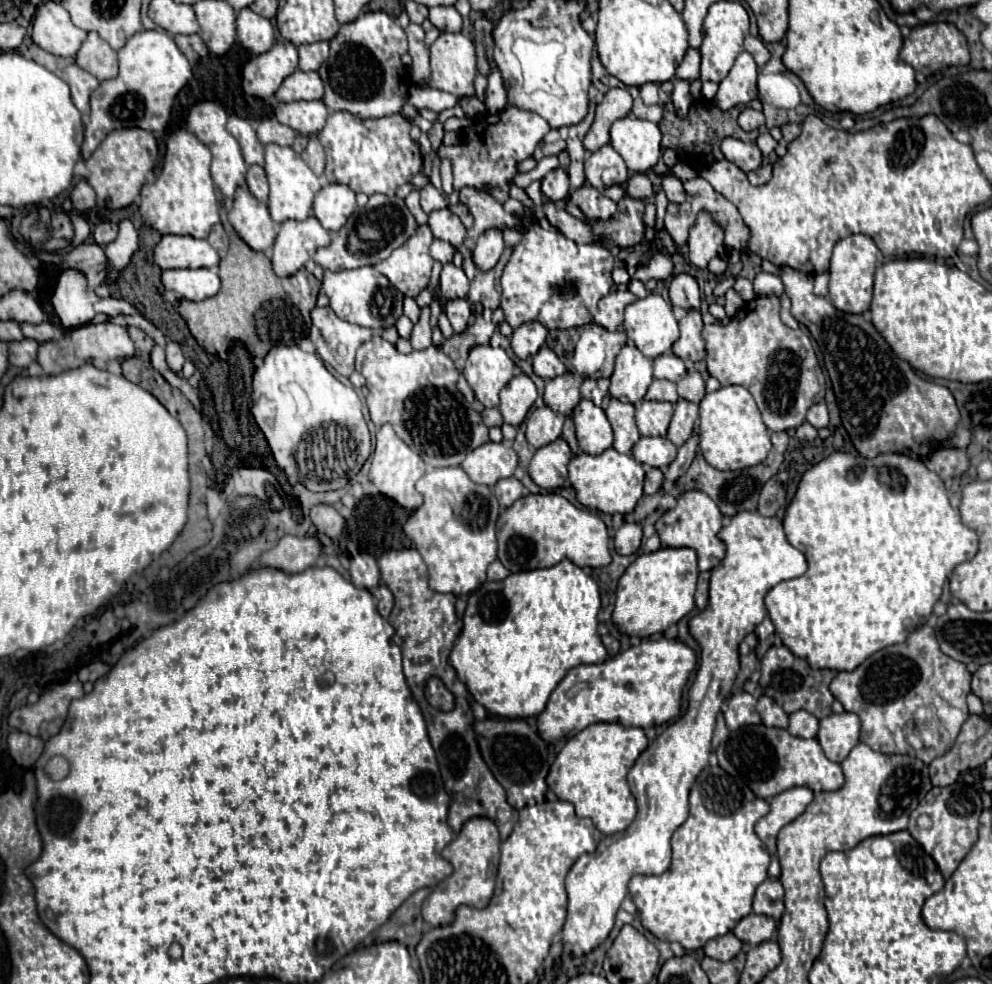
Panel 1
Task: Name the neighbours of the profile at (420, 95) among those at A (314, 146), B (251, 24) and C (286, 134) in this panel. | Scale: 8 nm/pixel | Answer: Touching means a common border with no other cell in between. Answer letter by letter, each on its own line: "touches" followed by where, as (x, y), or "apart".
A: apart
B: apart
C: apart

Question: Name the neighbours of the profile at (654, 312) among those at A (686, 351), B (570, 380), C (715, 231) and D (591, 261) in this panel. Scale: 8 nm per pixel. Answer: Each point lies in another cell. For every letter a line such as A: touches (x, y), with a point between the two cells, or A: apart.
A: touches (677, 338)
B: apart
C: apart
D: apart

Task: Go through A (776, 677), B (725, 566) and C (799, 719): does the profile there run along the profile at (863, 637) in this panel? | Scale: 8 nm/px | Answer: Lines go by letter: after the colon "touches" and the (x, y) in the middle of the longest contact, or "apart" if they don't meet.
A: touches (807, 661)
B: touches (792, 577)
C: apart

